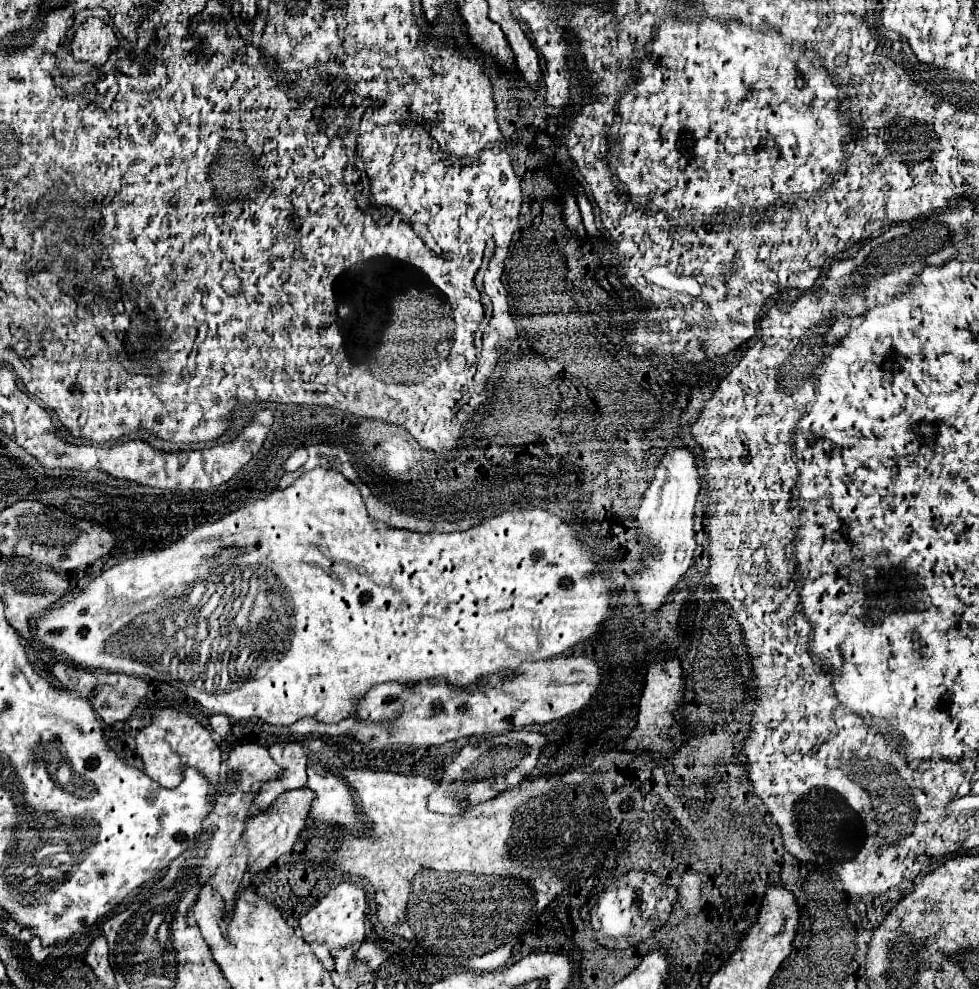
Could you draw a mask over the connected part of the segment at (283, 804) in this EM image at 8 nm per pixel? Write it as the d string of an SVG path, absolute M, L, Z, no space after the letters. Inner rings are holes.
M308 788L290 790L290 792L282 794L270 808L254 814L246 822L244 842L246 842L246 848L250 850L250 860L248 860L248 870L250 872L266 870L274 860L278 860L282 854L288 854L292 850L294 842L298 840L300 830L304 828L310 802L312 802L312 790L308 790Z

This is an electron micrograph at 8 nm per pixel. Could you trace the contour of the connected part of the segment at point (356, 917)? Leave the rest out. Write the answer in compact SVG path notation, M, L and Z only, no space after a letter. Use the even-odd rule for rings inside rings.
M348 882L338 884L334 890L330 890L326 898L318 902L316 908L312 908L306 916L300 918L300 928L306 936L306 942L310 944L312 952L326 966L328 972L334 970L334 960L330 956L332 948L344 948L344 946L358 948L362 944L362 940L366 938L364 918L366 918L366 894L362 888Z

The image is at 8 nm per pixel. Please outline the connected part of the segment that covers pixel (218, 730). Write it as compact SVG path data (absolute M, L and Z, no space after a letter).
M212 714L212 716L210 716L210 726L214 728L214 736L216 736L216 740L220 740L220 738L226 736L230 722L228 722L228 718L226 718L224 714Z

